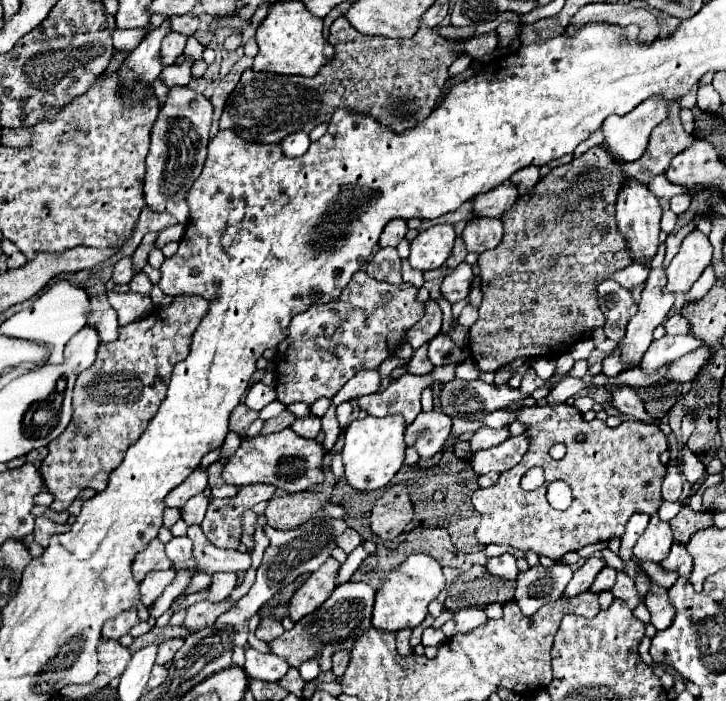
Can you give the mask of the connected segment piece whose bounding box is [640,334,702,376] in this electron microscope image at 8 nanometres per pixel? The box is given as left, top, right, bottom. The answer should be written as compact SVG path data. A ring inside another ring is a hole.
M686 334L686 336L664 336L660 340L654 340L650 344L650 348L646 350L644 358L642 358L642 364L640 364L640 370L646 374L646 376L652 376L656 374L664 364L680 358L682 354L694 350L702 346L702 342L698 342L694 336Z

